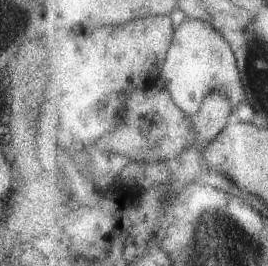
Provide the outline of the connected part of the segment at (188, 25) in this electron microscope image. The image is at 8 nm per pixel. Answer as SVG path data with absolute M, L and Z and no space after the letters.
M188 19L174 35L174 43L170 47L162 75L168 81L168 91L172 93L174 103L186 115L194 117L200 111L202 99L206 99L214 91L228 93L234 107L242 103L246 95L242 95L244 85L238 63L237 55L222 31L218 31L210 21Z

